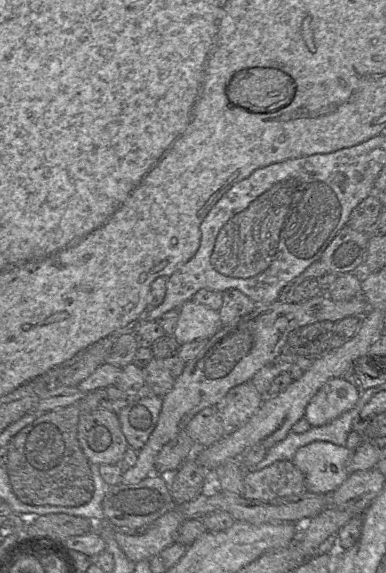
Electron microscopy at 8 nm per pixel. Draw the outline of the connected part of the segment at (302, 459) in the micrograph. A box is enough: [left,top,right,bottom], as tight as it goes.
[293,441,349,495]

